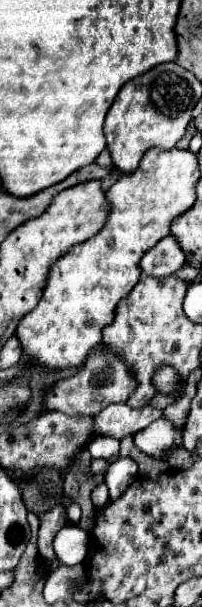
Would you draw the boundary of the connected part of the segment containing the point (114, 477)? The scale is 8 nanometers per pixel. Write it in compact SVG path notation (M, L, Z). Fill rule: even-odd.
M118 458L116 462L110 464L106 472L106 486L110 490L110 502L120 498L120 494L130 486L130 482L138 474L138 462L134 458Z

